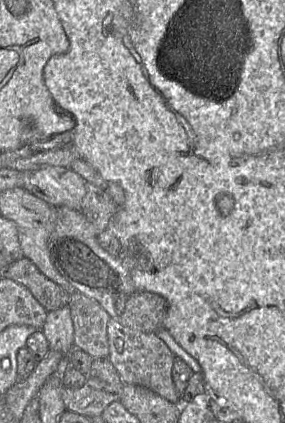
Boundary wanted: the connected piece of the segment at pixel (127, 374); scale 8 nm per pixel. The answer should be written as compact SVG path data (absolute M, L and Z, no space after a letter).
M113 318L108 321L107 334L108 357L122 383L145 387L172 403L180 403L172 378L172 368L176 356L158 335L126 327Z

